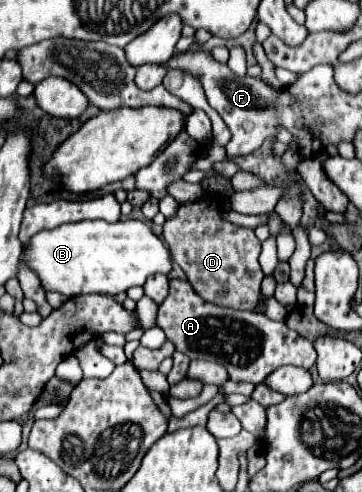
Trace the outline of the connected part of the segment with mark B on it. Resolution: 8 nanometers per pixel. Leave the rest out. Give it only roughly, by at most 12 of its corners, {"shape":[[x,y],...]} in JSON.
{"shape":[[147,223],[35,233],[21,263],[43,291],[117,295],[169,273]]}

